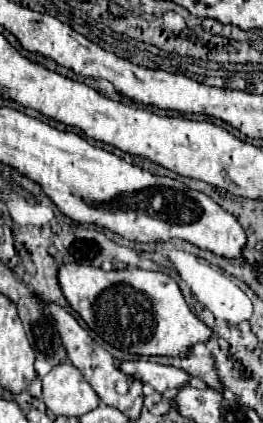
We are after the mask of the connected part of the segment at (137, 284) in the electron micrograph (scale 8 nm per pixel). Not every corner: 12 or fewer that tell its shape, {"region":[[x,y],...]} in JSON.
{"region":[[59,267],[87,327],[139,357],[213,337],[163,271]]}

